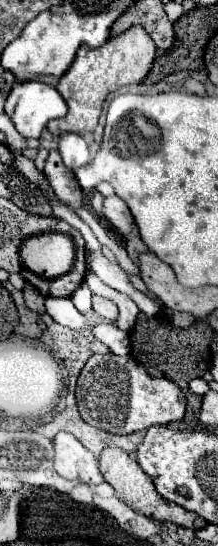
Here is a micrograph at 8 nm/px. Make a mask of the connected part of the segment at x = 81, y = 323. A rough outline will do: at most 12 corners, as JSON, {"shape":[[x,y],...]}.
{"shape":[[47,297],[45,311],[69,329],[83,329],[85,317],[69,297]]}

